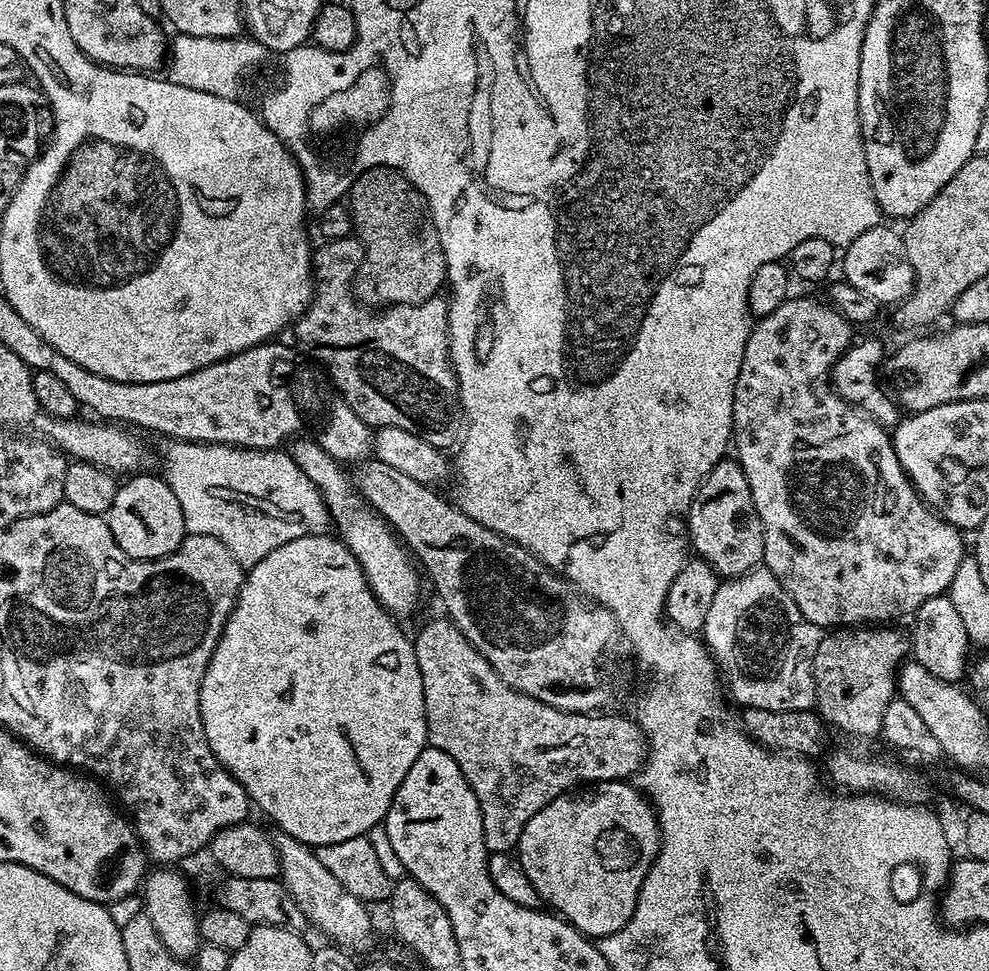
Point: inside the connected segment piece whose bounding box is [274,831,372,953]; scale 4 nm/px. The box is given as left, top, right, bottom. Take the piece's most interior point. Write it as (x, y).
(327, 904)

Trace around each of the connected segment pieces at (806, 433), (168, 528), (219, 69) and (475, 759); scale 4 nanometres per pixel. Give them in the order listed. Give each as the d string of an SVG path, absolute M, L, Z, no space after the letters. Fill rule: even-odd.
M793 295L774 314L759 317L752 325L752 333L748 335L746 350L742 354L742 366L738 370L738 382L734 386L734 414L732 415L732 444L735 459L740 461L746 474L746 482L750 482L750 494L754 498L754 506L758 510L758 518L762 518L764 531L763 567L767 568L782 582L782 586L794 598L798 610L805 620L814 622L822 630L835 630L845 626L880 626L885 622L896 622L899 616L911 617L926 602L926 598L945 595L954 580L958 566L962 566L962 558L966 554L964 548L965 533L955 528L950 522L941 518L939 512L933 510L925 500L916 493L912 479L904 472L898 462L898 454L892 445L892 437L885 425L873 420L867 412L847 404L836 393L830 383L832 367L836 359L842 355L848 345L853 343L853 325L831 303L819 304L812 296Z
M136 474L117 487L114 494L114 506L106 514L110 534L122 546L130 558L139 560L157 560L174 550L185 538L182 506L174 498L174 490L159 475L144 476Z
M177 35L176 41L170 44L170 59L167 61L167 75L173 84L186 86L190 90L202 90L206 94L215 96L237 95L236 91L240 88L240 76L247 72L252 72L264 59L270 56L268 49L264 48L257 40L249 38L247 35L227 36L226 38L198 38L197 36Z
M447 618L430 621L417 636L414 636L414 643L426 702L428 743L431 747L450 754L450 758L454 758L454 762L458 762L458 770L462 770L466 782L470 782L470 790L474 790L474 794L478 798L478 806L482 810L482 834L489 853L511 853L520 843L522 830L526 830L526 822L530 822L530 818L534 818L534 814L538 814L538 810L542 810L542 806L546 806L554 798L573 791L577 786L591 786L597 780L628 780L635 777L636 773L644 767L648 759L648 741L644 739L644 732L635 719L628 717L627 720L624 716L600 716L604 714L586 712L563 712L554 706L546 706L546 702L538 702L538 698L530 698L526 694L506 686L506 682L502 682L502 678L498 678L494 666L490 666L490 662L486 662L486 658L482 658L482 654L478 654L478 650L474 650L474 646L465 638L462 630L458 630L458 626L454 626Z

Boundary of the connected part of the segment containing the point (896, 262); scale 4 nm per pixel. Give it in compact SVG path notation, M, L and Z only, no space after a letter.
M881 222L874 225L846 245L842 252L842 276L850 286L854 286L854 290L862 290L862 294L874 298L877 306L899 306L914 290L916 279L910 258L906 258L903 235L897 229L895 232L894 229L887 228L886 224Z

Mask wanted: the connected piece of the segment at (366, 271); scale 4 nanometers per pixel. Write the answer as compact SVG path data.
M371 168L366 170L352 183L352 189L348 191L346 197L346 207L352 214L354 235L364 248L364 260L356 271L354 281L354 295L361 304L371 306L376 310L383 310L393 304L421 304L430 299L431 296L437 295L441 291L440 287L445 287L448 279L448 263L446 262L446 254L442 250L442 242L438 238L436 224L432 220L431 212L428 211L428 201L424 199L423 194L401 172L397 172L394 168Z

